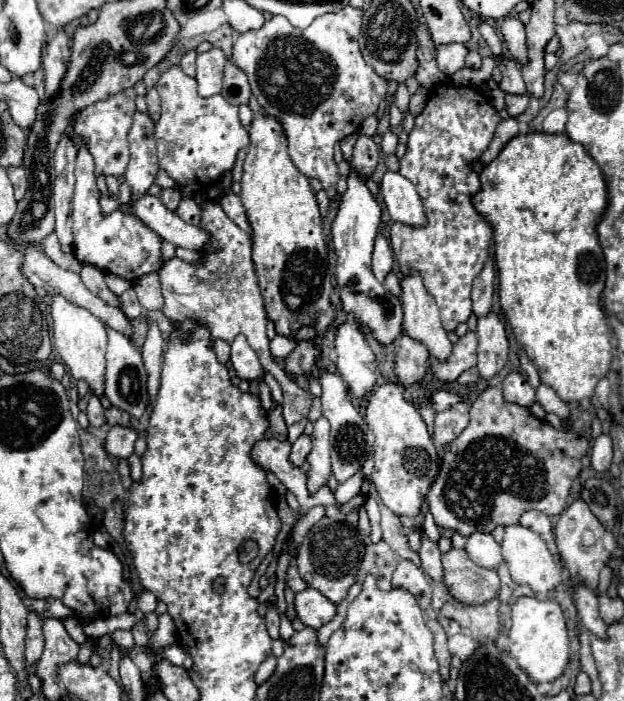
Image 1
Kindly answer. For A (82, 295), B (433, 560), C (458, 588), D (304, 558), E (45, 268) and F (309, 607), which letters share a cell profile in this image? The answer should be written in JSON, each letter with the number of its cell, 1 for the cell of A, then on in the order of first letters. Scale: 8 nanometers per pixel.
{"A":1,"B":2,"C":3,"D":4,"E":1,"F":5}

